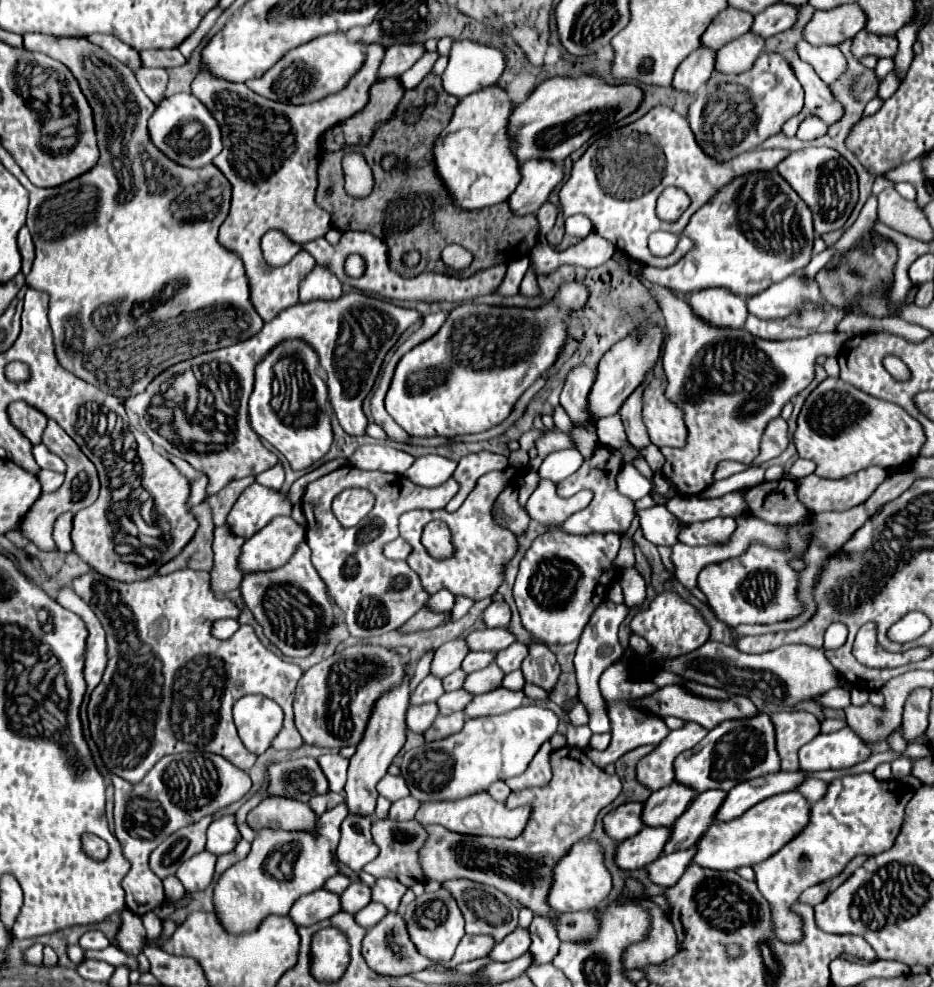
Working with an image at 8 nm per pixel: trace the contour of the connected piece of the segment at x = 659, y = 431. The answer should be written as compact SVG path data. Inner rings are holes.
M651 378L643 388L643 424L657 448L683 446L687 428L683 424L683 410L665 396L665 380Z

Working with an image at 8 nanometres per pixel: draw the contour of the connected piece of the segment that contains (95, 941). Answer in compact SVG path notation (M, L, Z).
M89 930L81 936L79 946L87 948L87 950L103 950L103 948L107 948L107 938L99 930Z

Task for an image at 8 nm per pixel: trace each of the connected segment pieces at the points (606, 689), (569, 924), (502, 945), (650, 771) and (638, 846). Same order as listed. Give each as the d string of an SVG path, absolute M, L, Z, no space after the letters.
M619 660L615 662L613 666L609 666L605 672L600 676L599 688L605 702L609 702L609 718L611 718L611 742L609 748L605 752L589 752L589 760L599 766L601 770L607 766L607 764L613 764L617 762L625 752L629 750L635 750L639 746L645 746L645 744L659 744L667 734L669 734L669 728L665 726L663 718L657 716L657 714L651 714L651 712L641 712L637 706L631 704L633 698L645 698L649 696L653 690L657 692L659 686L653 684L651 680L647 682L633 682L629 676L627 676L627 670L625 670L625 662Z
M595 912L563 914L563 918L559 920L559 926L557 926L561 940L587 940L587 938L593 938L595 930L597 930Z
M517 928L507 938L503 938L499 944L495 944L495 948L491 950L489 956L495 962L509 962L509 960L519 958L519 954L525 954L529 950L529 944L531 944L529 930Z
M687 722L681 730L673 730L649 756L637 764L637 780L649 790L659 790L675 780L673 760L703 740L707 730L699 724Z
M645 826L639 834L619 844L615 858L617 866L621 866L623 870L637 870L651 864L663 854L663 846L667 844L669 836L671 828Z

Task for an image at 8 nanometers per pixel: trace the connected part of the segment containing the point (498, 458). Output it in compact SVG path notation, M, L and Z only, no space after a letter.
M479 452L479 454L467 454L459 460L453 478L457 478L459 484L459 492L455 494L455 498L451 498L451 502L445 506L447 512L455 512L467 498L467 494L473 490L475 482L491 472L491 470L503 470L503 466L507 466L507 458L501 454L493 454L493 452Z

